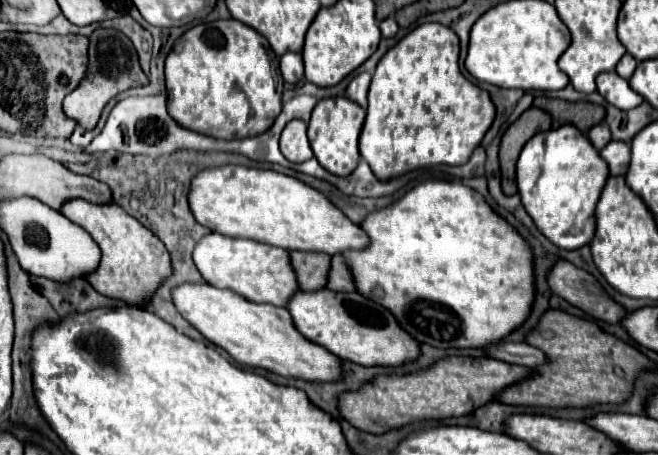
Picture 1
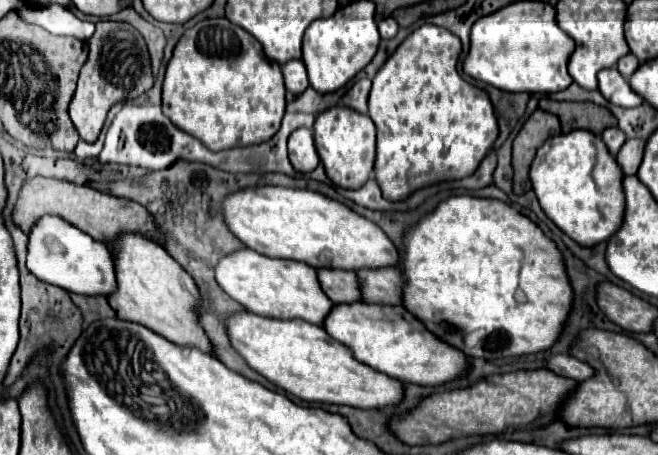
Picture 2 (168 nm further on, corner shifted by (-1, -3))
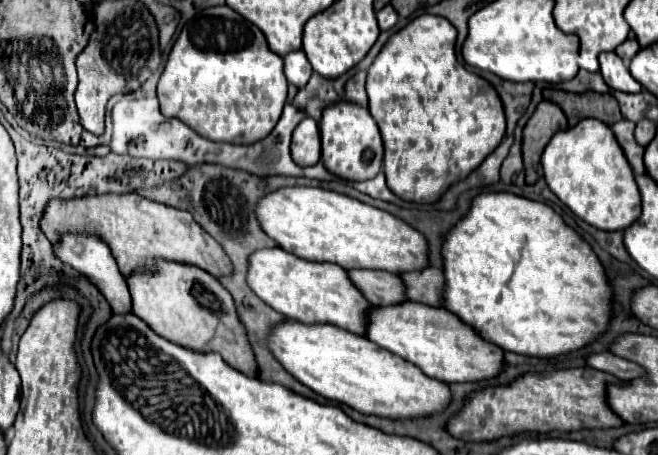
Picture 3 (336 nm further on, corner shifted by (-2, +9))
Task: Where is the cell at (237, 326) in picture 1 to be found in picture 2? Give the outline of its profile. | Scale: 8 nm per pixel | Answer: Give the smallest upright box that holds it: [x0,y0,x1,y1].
[224,310,402,408]

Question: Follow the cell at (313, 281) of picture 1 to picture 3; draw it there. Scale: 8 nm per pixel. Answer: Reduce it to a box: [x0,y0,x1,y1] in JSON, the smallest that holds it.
[349,270,407,306]

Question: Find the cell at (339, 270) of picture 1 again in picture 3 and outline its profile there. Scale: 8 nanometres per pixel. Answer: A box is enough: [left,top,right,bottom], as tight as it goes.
[403,268,443,306]

